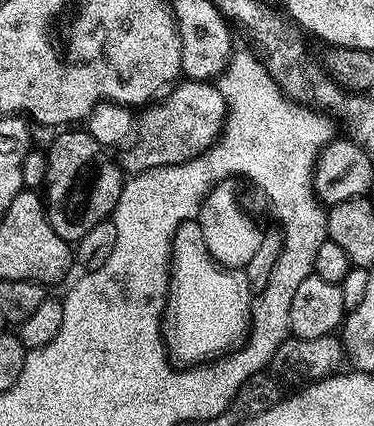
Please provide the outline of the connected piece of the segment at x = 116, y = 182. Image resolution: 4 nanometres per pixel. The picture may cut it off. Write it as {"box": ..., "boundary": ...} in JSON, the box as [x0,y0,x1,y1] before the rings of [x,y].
{"box":[42,131,125,243],"boundary":[[[72,131],[57,132],[60,134],[57,135],[56,142],[50,147],[47,146],[48,170],[42,186],[42,196],[54,231],[58,231],[58,235],[62,235],[64,241],[75,243],[82,239],[82,235],[86,235],[86,231],[90,231],[90,227],[109,220],[115,214],[125,178],[120,177],[120,173],[122,174],[121,166],[117,162],[116,166],[104,154],[107,153],[105,146],[99,145],[87,131],[80,131],[80,133],[68,132]]]}

